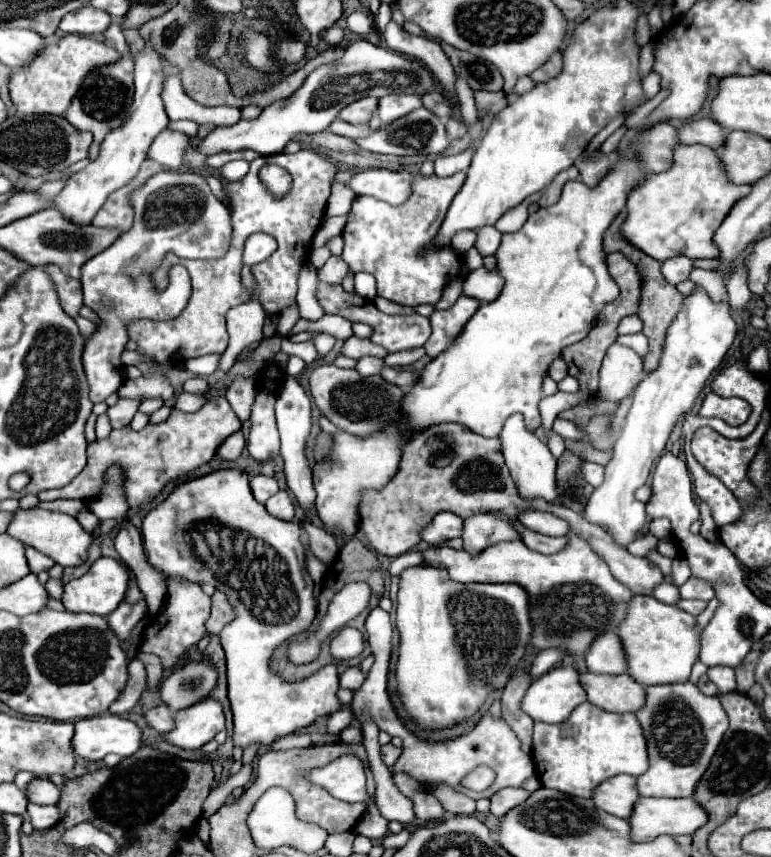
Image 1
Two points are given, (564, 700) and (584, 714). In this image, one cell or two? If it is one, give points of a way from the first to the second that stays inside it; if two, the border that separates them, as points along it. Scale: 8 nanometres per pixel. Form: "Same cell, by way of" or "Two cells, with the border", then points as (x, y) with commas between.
Two cells, with the border (534, 722), (555, 724), (566, 721), (568, 716), (574, 711), (574, 708), (587, 701)

